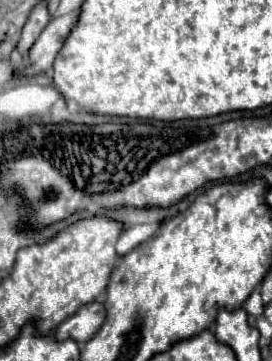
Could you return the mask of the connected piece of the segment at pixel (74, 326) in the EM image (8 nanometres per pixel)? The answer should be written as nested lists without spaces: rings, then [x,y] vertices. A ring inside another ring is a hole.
[[[100,303],[84,305],[78,313],[68,317],[62,325],[58,325],[54,337],[58,341],[74,339],[76,343],[84,343],[86,339],[92,339],[104,323],[104,307]]]

